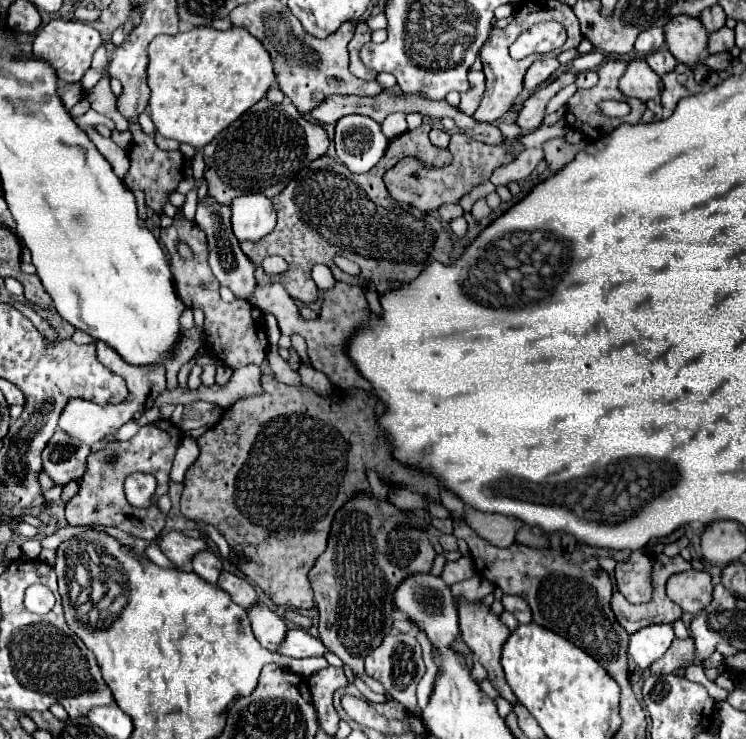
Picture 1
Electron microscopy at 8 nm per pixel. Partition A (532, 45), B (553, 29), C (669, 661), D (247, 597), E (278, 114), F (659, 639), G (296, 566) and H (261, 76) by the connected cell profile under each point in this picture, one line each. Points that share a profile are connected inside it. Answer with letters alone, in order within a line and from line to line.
A B
C
D
E
F
G
H

